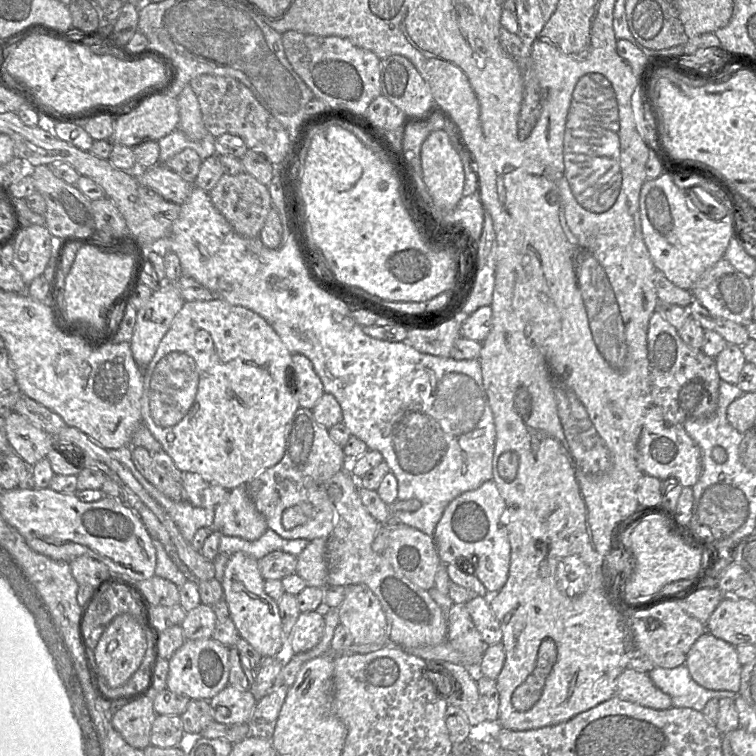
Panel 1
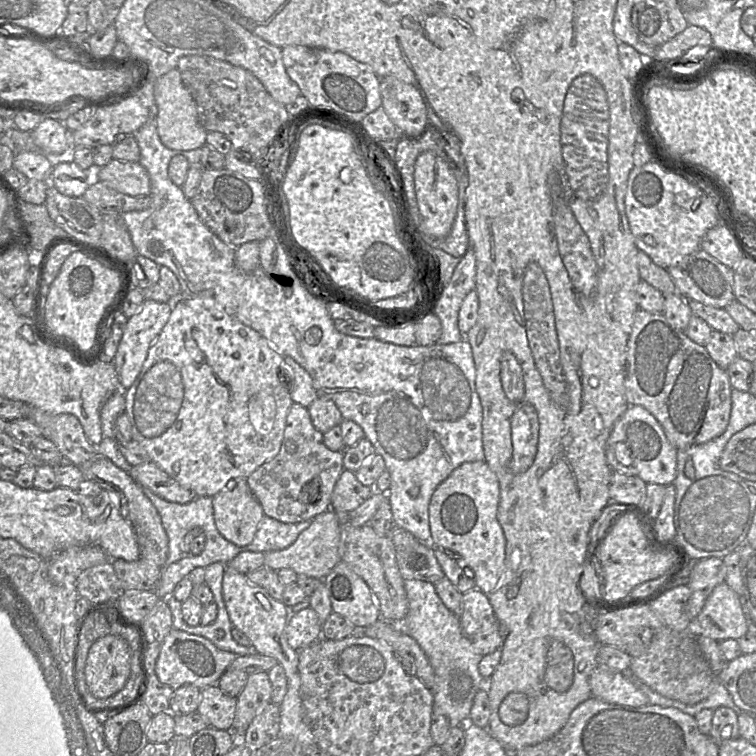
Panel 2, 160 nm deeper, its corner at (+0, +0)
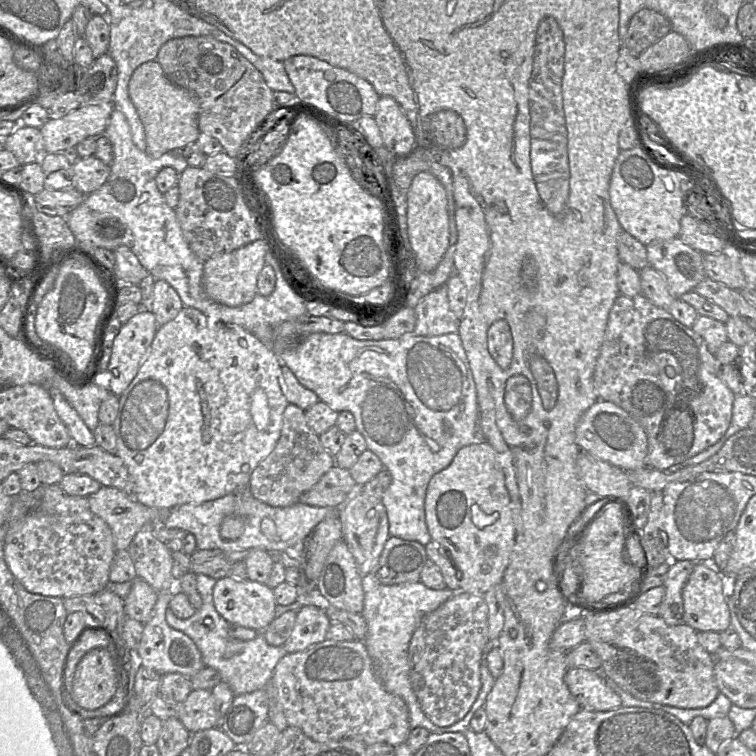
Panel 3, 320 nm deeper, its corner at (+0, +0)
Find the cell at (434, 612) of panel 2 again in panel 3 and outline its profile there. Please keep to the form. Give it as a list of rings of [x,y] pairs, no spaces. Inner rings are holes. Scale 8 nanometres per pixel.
[[[374,575],[363,577],[363,587],[365,596],[364,608],[361,615],[366,620],[368,627],[367,636],[363,642],[373,661],[375,672],[381,679],[386,690],[400,697],[406,703],[411,729],[423,727],[430,733],[465,733],[470,727],[474,713],[479,708],[485,706],[486,698],[494,686],[496,678],[489,671],[487,656],[492,648],[498,646],[498,639],[495,641],[489,640],[483,648],[480,666],[481,689],[469,712],[462,720],[451,726],[437,726],[425,715],[412,689],[410,681],[409,644],[413,633],[420,625],[422,619],[455,596],[455,592],[449,588],[434,590],[428,588],[422,582],[385,585],[375,580]]]

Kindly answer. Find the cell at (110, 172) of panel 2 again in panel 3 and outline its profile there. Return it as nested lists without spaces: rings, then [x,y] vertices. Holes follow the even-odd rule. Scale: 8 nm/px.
[[[95,156],[81,158],[72,167],[73,187],[84,195],[98,190],[110,174],[110,166]]]

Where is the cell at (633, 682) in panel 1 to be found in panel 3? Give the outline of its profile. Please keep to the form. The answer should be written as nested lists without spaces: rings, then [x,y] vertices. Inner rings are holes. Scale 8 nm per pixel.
[[[569,668],[565,682],[581,709],[609,711],[622,706],[621,698],[595,671],[585,668]]]

